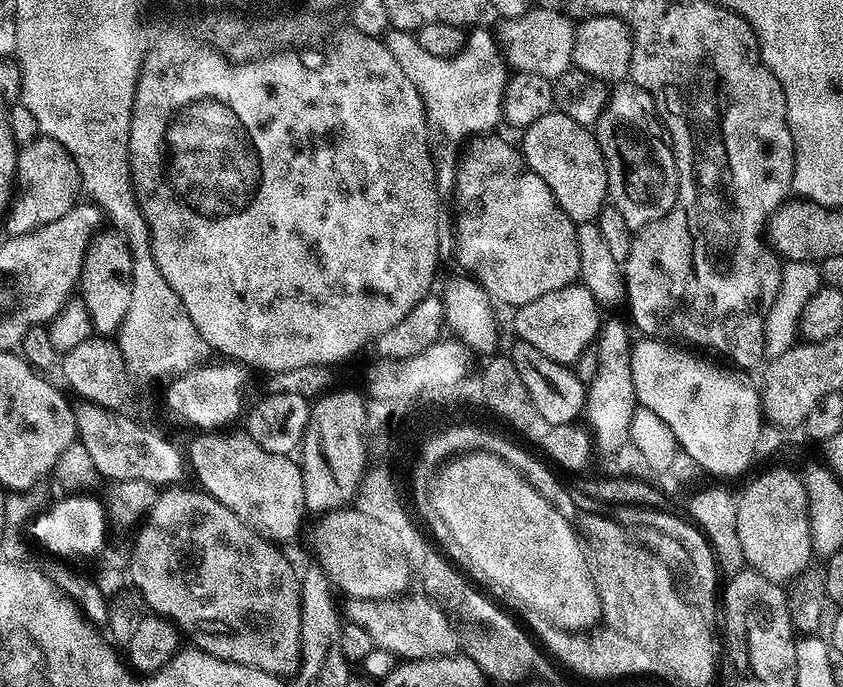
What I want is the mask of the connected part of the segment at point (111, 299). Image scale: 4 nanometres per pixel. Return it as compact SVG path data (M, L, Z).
M119 234L112 236L97 235L91 247L88 248L84 260L83 272L78 285L79 299L83 300L90 314L93 333L108 338L111 334L119 333L126 310L130 310L130 290L132 289L132 251L128 243Z

